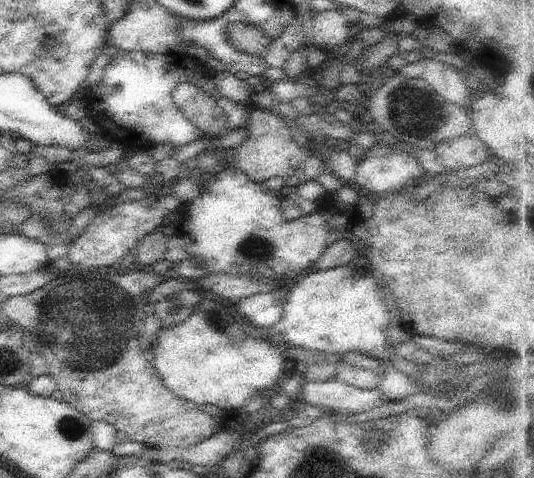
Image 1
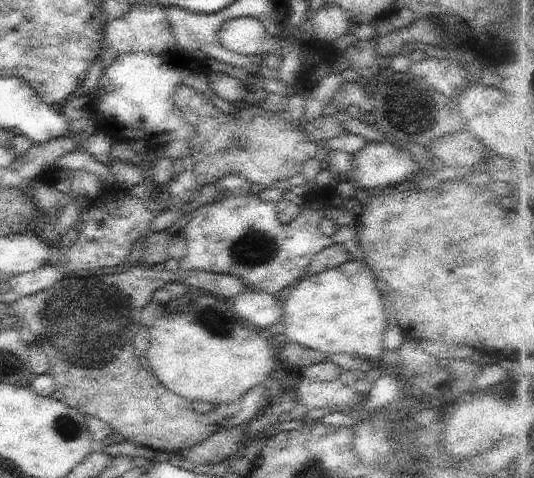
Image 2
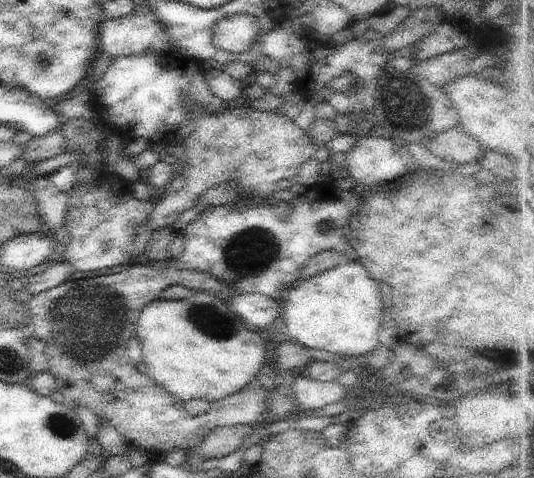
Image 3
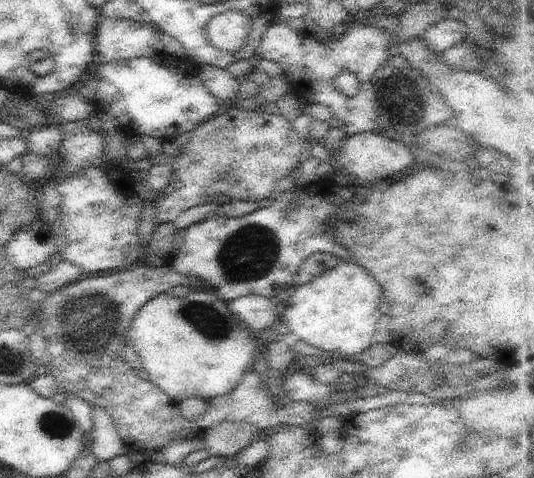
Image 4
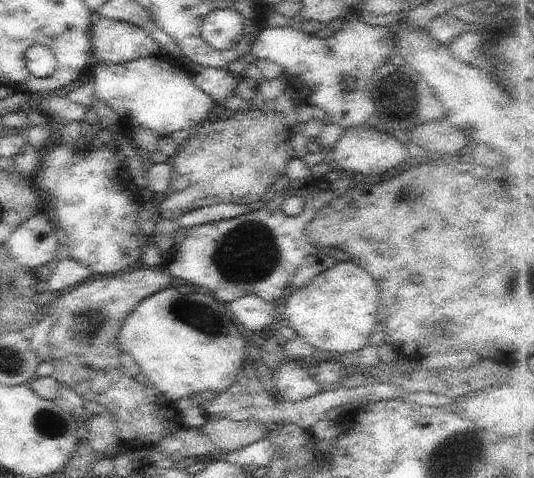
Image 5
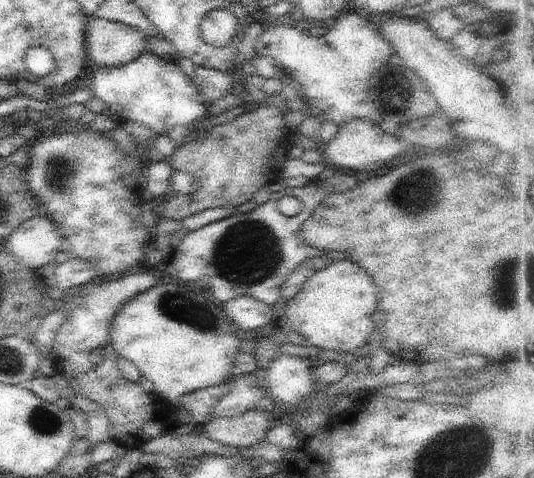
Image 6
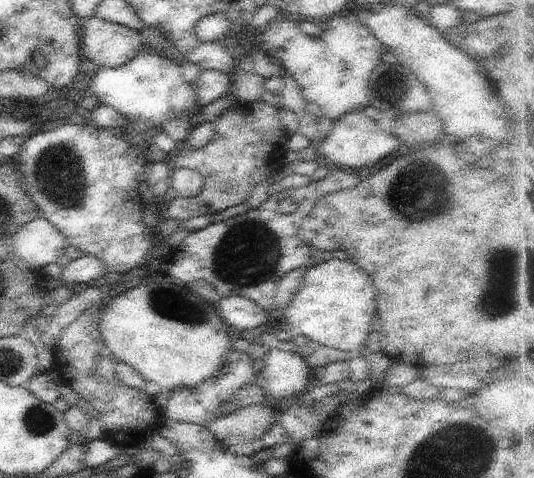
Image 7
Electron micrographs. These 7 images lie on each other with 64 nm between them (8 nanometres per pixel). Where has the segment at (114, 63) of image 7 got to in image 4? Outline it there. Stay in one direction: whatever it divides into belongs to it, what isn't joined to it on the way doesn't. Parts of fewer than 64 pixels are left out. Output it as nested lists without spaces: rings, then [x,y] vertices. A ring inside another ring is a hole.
[[[101,17],[94,34],[97,61],[160,56],[163,46],[158,34],[159,31],[151,22]]]

